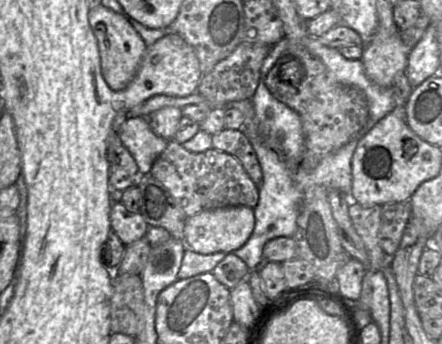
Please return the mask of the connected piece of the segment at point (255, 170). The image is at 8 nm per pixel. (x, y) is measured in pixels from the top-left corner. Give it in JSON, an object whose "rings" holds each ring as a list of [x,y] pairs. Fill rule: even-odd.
{"rings":[[[225,128],[212,136],[212,145],[214,149],[237,158],[254,184],[260,187],[263,180],[262,169],[256,151],[243,131]]]}

